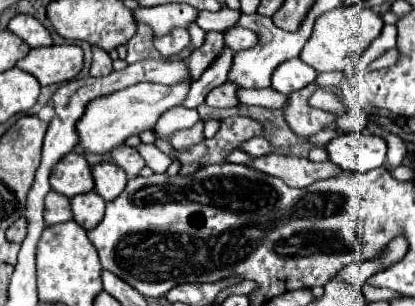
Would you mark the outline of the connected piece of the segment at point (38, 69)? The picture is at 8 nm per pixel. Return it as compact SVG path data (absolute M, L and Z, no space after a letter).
M79 45L37 47L31 49L17 67L35 75L43 87L63 83L83 69L83 51Z

